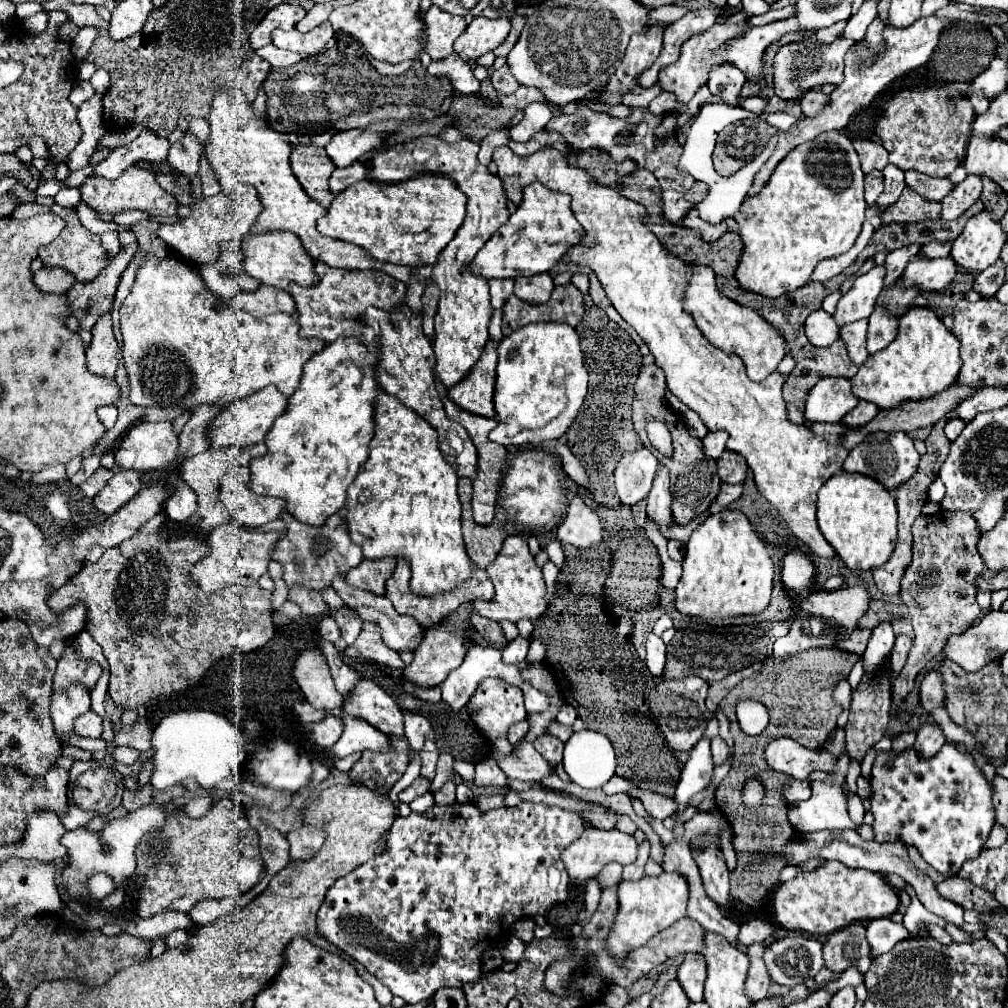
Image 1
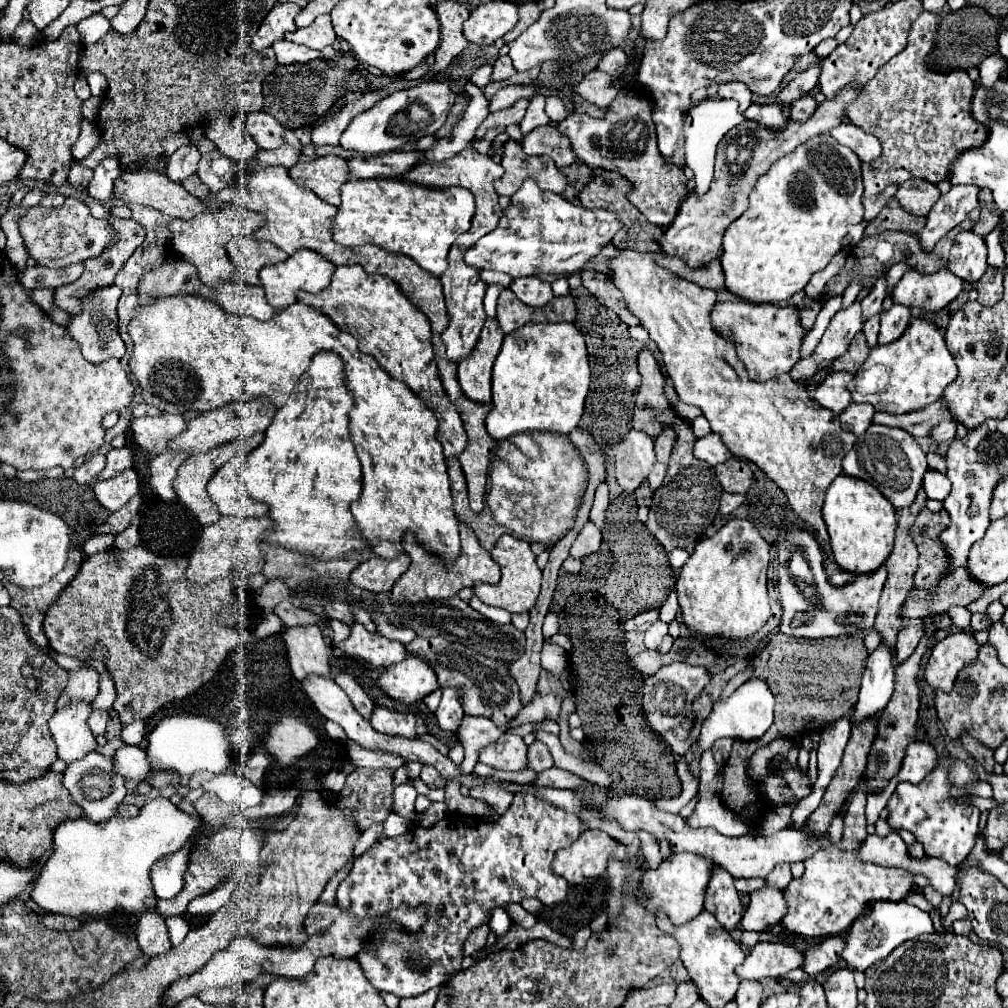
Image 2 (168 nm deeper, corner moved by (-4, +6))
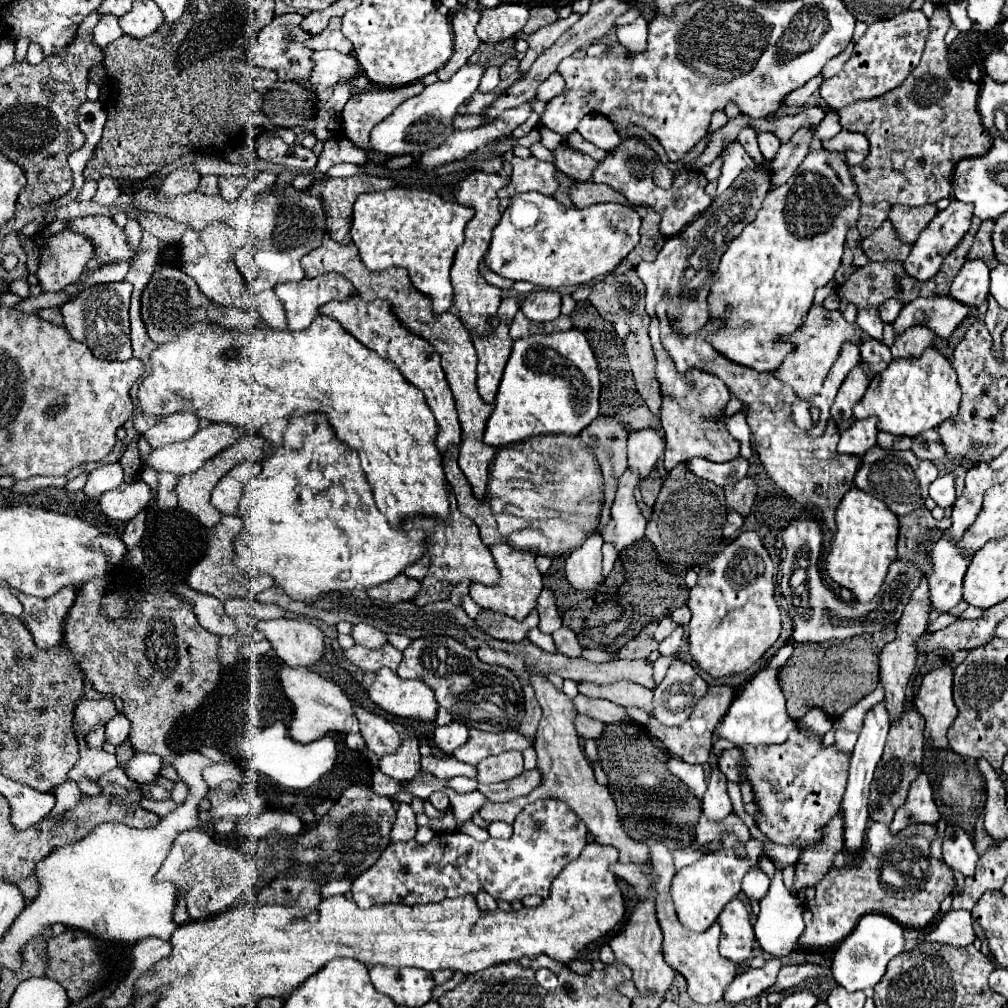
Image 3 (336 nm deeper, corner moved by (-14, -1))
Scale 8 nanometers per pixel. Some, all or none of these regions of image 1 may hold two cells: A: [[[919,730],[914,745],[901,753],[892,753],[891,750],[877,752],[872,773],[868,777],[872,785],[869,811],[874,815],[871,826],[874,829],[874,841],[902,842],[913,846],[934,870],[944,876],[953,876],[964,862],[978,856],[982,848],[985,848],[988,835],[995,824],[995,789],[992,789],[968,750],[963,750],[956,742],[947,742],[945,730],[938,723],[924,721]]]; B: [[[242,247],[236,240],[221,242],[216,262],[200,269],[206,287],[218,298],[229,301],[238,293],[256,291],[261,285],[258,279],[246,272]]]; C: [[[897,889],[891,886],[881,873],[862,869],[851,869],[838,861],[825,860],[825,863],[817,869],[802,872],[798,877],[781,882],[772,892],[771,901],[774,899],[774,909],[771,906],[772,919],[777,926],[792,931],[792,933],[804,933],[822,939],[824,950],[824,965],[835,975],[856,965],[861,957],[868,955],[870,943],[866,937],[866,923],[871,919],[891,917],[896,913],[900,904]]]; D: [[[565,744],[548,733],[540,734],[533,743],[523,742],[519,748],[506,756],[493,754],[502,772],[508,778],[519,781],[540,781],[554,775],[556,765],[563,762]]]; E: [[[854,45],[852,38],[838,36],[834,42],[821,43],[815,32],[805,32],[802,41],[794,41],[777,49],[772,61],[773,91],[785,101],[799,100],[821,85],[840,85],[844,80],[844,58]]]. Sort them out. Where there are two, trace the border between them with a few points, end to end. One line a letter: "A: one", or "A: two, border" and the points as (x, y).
A: two, border (947, 742), (931, 756), (922, 755), (913, 746)
B: one
C: two, border (866, 922), (860, 919), (854, 920), (838, 930), (834, 930), (822, 939)
D: two, border (533, 743), (533, 747), (555, 766)
E: one

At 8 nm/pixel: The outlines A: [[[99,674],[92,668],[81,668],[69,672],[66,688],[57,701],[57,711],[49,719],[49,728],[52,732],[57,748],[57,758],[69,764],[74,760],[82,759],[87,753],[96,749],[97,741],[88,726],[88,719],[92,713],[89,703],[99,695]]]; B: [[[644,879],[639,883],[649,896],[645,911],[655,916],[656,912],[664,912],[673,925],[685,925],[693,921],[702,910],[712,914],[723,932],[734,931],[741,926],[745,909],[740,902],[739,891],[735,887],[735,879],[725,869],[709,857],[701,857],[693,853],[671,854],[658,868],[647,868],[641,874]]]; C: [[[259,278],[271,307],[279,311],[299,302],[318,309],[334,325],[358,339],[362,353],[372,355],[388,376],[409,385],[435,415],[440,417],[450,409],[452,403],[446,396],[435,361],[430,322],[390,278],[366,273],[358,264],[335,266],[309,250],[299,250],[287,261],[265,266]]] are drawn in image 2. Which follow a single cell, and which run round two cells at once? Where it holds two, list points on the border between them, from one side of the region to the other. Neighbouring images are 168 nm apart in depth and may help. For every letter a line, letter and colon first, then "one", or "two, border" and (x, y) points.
A: two, border (88, 704), (84, 701), (76, 700), (65, 707), (57, 709)
B: two, border (717, 867), (712, 871), (705, 888), (704, 909)
C: two, border (337, 266), (329, 284), (325, 288), (318, 292), (300, 291), (296, 295), (297, 301)

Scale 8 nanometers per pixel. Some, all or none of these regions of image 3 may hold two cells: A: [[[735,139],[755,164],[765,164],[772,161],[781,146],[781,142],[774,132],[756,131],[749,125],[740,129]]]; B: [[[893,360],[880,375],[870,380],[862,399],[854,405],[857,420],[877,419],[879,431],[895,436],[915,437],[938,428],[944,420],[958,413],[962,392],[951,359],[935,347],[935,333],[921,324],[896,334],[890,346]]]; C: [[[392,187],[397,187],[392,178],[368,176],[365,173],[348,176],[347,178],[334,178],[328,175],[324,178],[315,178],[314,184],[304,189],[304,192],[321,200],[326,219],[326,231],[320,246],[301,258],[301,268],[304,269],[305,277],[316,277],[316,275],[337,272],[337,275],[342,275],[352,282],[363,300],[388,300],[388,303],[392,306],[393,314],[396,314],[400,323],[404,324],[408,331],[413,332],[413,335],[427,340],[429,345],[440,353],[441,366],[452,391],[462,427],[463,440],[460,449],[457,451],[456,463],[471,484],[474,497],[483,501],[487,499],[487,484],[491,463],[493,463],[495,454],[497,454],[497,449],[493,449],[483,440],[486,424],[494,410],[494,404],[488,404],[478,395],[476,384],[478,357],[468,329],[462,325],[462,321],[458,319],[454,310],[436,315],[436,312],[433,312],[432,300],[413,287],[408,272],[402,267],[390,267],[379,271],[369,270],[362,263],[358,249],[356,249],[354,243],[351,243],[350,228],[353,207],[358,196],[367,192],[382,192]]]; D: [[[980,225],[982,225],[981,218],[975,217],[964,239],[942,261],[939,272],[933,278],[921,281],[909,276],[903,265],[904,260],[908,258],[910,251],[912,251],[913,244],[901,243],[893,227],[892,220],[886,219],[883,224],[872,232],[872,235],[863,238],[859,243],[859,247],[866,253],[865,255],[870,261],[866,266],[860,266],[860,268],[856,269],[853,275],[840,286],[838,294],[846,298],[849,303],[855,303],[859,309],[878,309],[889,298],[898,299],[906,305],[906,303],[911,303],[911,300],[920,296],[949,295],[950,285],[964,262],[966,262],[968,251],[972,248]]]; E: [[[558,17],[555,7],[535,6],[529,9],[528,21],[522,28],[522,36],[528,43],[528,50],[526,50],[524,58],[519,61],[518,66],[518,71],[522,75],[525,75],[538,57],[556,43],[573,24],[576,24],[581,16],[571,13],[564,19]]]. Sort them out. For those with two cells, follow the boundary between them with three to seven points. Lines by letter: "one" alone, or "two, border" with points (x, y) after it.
A: two, border (757, 131), (756, 140), (759, 152), (766, 161)
B: two, border (934, 347), (929, 346), (914, 358), (893, 358)
C: two, border (326, 230), (336, 241), (350, 243)
D: two, border (870, 261), (884, 262), (891, 258), (903, 262)
E: two, border (559, 19), (541, 27), (523, 36)

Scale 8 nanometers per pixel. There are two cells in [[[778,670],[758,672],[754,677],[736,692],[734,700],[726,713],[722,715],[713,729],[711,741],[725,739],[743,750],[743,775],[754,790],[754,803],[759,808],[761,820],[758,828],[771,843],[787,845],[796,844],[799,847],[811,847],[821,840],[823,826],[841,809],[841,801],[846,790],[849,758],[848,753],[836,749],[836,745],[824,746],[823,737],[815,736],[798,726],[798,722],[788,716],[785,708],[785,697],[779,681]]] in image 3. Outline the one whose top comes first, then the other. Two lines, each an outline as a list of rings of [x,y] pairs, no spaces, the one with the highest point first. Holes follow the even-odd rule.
[[[763,669],[736,692],[732,704],[713,729],[711,738],[713,744],[725,739],[741,749],[743,746],[783,744],[788,740],[789,732],[798,726],[798,722],[788,716],[785,708],[786,700],[779,686],[777,674],[778,670]]]
[[[797,726],[789,732],[788,740],[783,744],[770,746],[743,746],[743,775],[754,790],[754,803],[759,808],[761,820],[758,828],[771,843],[787,845],[796,844],[799,847],[811,847],[821,840],[823,826],[841,809],[841,801],[846,790],[849,758],[848,753],[836,749],[836,745],[824,746],[823,737],[806,732]]]

